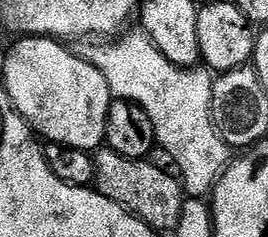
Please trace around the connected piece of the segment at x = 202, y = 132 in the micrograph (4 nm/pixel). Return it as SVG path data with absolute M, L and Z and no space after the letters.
M142 30L130 31L110 41L96 42L99 43L96 47L82 48L81 54L101 73L101 77L105 77L114 98L136 103L149 113L155 142L173 157L184 192L193 199L210 196L233 158L232 148L213 125L211 102L215 81L212 72L199 65L173 65L173 61L169 61L169 57L165 57Z

